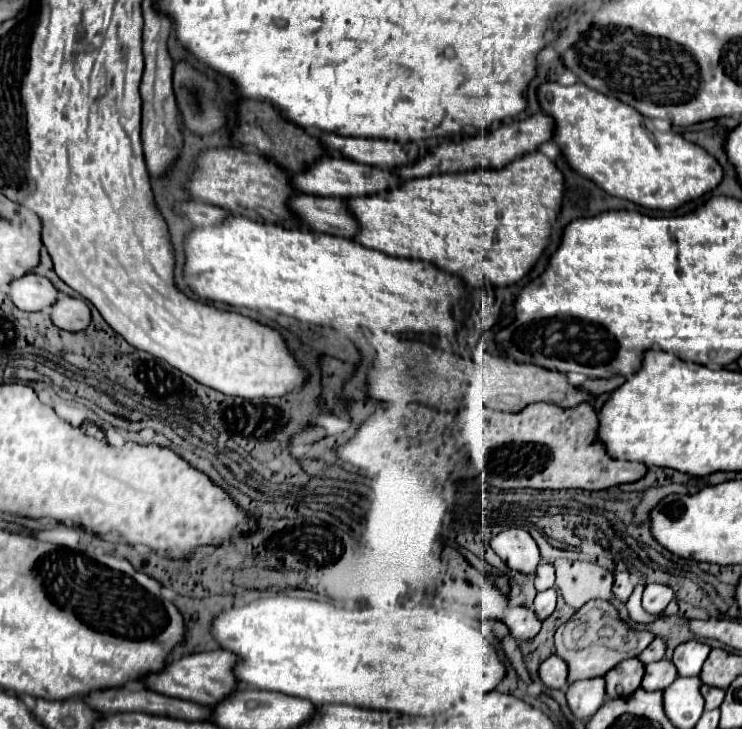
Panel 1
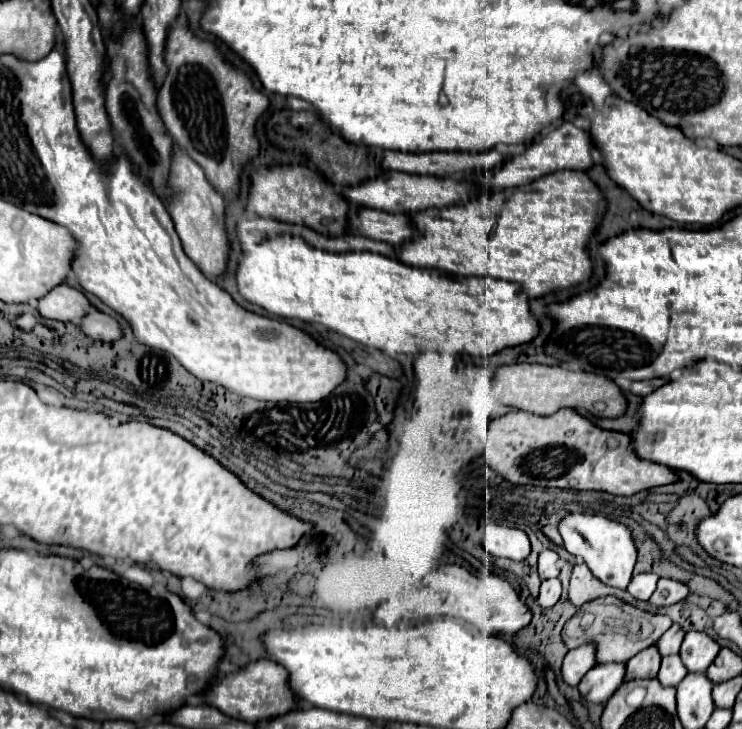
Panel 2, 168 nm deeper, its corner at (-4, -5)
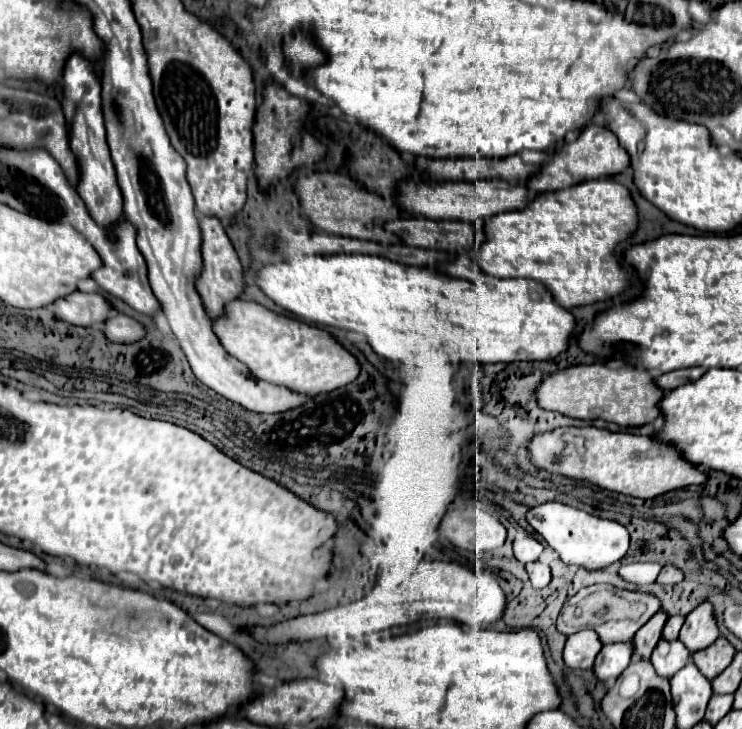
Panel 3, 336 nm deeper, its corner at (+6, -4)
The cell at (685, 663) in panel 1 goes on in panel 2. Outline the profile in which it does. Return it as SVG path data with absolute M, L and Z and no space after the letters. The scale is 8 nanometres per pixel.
M688 631L680 649L680 657L688 671L706 671L716 659L720 645L704 631Z

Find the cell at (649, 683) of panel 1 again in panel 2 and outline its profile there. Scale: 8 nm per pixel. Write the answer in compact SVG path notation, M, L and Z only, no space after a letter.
M680 655L662 657L662 665L660 665L660 673L658 673L658 679L662 685L676 687L686 677L686 673L688 673L688 669L684 667Z

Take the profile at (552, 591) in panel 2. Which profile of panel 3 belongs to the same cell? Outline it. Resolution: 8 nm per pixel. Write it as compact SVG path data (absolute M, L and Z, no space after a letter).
M532 562L532 564L528 564L528 566L526 566L526 572L528 572L528 576L530 576L532 586L538 588L538 590L546 588L546 586L550 584L550 580L552 580L550 568L548 568L546 564L542 564L542 562Z

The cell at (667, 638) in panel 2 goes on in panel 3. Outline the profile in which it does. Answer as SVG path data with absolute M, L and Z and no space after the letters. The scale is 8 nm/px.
M672 616L672 618L668 618L668 622L666 622L664 630L662 630L662 638L666 638L666 640L678 638L678 632L680 632L682 624L684 624L684 618L682 618L682 616Z

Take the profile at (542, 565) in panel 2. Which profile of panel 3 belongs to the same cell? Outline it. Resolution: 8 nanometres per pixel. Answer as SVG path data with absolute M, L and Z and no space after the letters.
M532 536L516 538L516 540L514 540L514 556L516 556L522 564L538 562L542 550L544 550L542 544L540 544L536 538L532 538Z

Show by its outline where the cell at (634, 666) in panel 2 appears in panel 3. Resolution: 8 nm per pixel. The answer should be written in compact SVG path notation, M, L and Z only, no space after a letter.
M658 612L656 616L652 616L634 636L632 644L634 644L634 656L640 656L642 660L650 660L652 650L656 648L656 644L660 642L662 636L662 628L666 624L668 616L664 612Z

